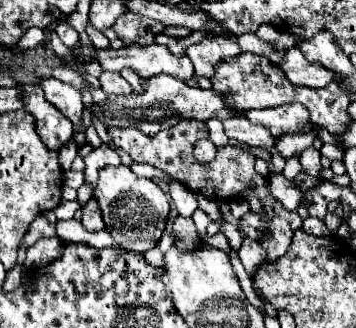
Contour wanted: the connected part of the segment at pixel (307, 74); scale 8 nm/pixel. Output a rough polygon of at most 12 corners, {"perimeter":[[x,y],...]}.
{"perimeter":[[298,47],[286,49],[280,69],[290,83],[312,89],[338,81],[308,63]]}

